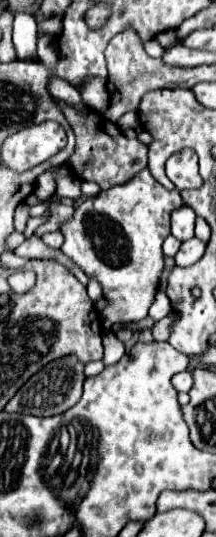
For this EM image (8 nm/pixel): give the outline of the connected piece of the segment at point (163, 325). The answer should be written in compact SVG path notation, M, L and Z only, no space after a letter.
M171 312L167 318L155 322L155 326L153 326L153 338L155 340L169 340L169 336L171 336L171 324L173 322L175 322L175 312Z

